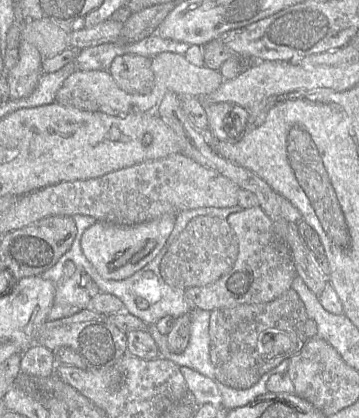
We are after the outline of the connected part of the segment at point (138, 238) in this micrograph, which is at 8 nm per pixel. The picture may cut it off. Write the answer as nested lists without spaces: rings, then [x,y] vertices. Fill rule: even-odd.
[[[175,214],[134,225],[96,222],[81,237],[83,254],[106,280],[124,280],[151,262],[168,240],[175,225]]]

